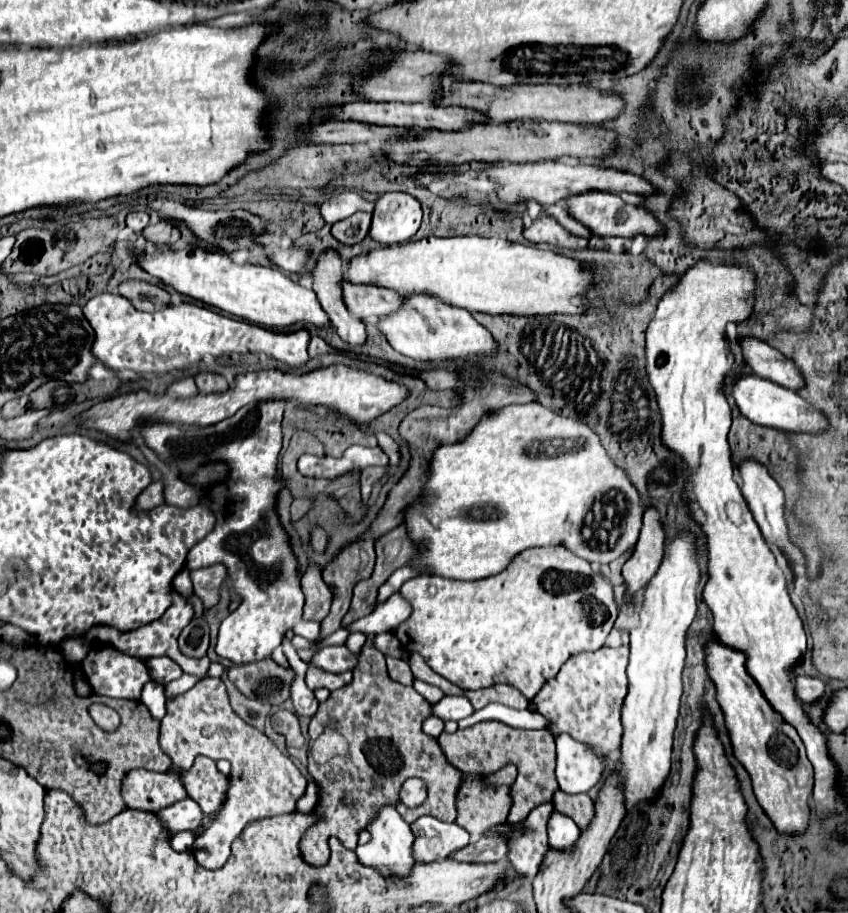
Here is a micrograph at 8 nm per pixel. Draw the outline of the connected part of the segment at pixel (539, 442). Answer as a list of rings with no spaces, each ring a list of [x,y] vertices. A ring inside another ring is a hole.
[[[526,403],[506,405],[498,411],[484,413],[478,425],[474,425],[474,429],[462,437],[462,441],[436,447],[430,457],[430,469],[426,483],[422,485],[422,495],[418,495],[408,509],[404,509],[402,523],[406,525],[406,535],[416,551],[406,563],[410,569],[418,571],[420,575],[438,575],[462,581],[496,575],[516,553],[530,547],[564,545],[574,555],[594,565],[610,563],[638,541],[642,505],[638,491],[628,481],[624,471],[608,459],[598,435],[590,427],[556,415],[538,403]],[[614,489],[616,495],[620,495],[616,497],[618,529],[614,533],[614,543],[600,543],[600,551],[590,549],[580,533],[584,517],[598,497]]]

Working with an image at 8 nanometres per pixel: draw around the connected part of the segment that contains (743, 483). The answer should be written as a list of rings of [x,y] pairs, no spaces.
[[[742,459],[738,463],[738,471],[740,471],[740,489],[742,489],[742,495],[760,527],[760,531],[772,539],[772,543],[788,555],[788,559],[794,563],[794,565],[802,565],[804,563],[804,557],[802,553],[788,541],[788,529],[786,529],[786,521],[784,521],[784,493],[780,489],[780,485],[772,479],[772,475],[768,473],[768,469],[756,461],[756,459]]]

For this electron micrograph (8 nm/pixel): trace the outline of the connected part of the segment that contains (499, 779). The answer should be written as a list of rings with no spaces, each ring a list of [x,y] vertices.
[[[504,765],[502,769],[498,769],[496,773],[490,773],[490,775],[484,775],[482,777],[482,783],[484,785],[490,785],[490,787],[498,787],[498,785],[512,785],[516,781],[516,765]]]

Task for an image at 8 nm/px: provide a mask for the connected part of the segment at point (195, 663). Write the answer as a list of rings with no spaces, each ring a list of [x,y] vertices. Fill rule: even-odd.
[[[172,589],[172,605],[170,609],[166,609],[166,613],[158,619],[158,621],[152,621],[150,625],[142,625],[142,629],[132,629],[130,633],[120,633],[118,629],[110,629],[106,625],[94,625],[94,629],[88,629],[88,635],[94,639],[94,641],[100,641],[100,643],[108,643],[116,649],[120,649],[122,653],[126,655],[132,655],[132,657],[160,657],[160,655],[166,655],[174,661],[178,661],[182,665],[182,670],[190,675],[196,675],[198,679],[206,679],[208,675],[208,669],[210,669],[211,661],[208,656],[204,656],[200,659],[189,658],[178,651],[178,635],[180,631],[194,619],[194,609],[192,605],[188,603],[188,599],[184,595],[180,595],[178,591]]]

